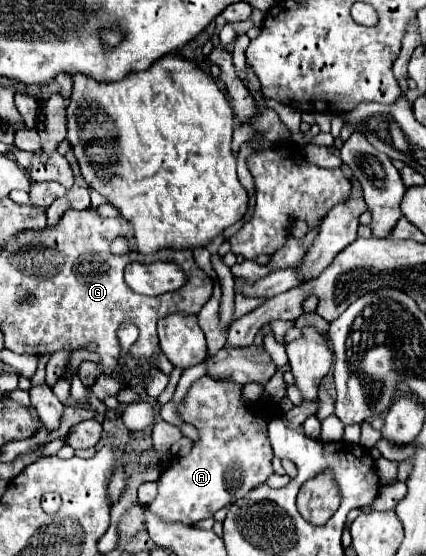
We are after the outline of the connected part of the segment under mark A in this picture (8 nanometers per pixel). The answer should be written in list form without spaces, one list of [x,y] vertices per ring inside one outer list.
[[[200,378],[192,384],[186,398],[178,406],[182,420],[196,426],[200,430],[200,440],[194,444],[192,452],[184,458],[176,458],[158,478],[158,494],[148,510],[168,522],[180,522],[192,526],[204,518],[212,518],[220,508],[234,504],[240,500],[248,490],[266,482],[266,478],[274,472],[272,470],[272,446],[268,444],[266,436],[266,422],[256,420],[256,408],[244,406],[240,400],[242,386],[230,380],[214,380],[214,378]]]

